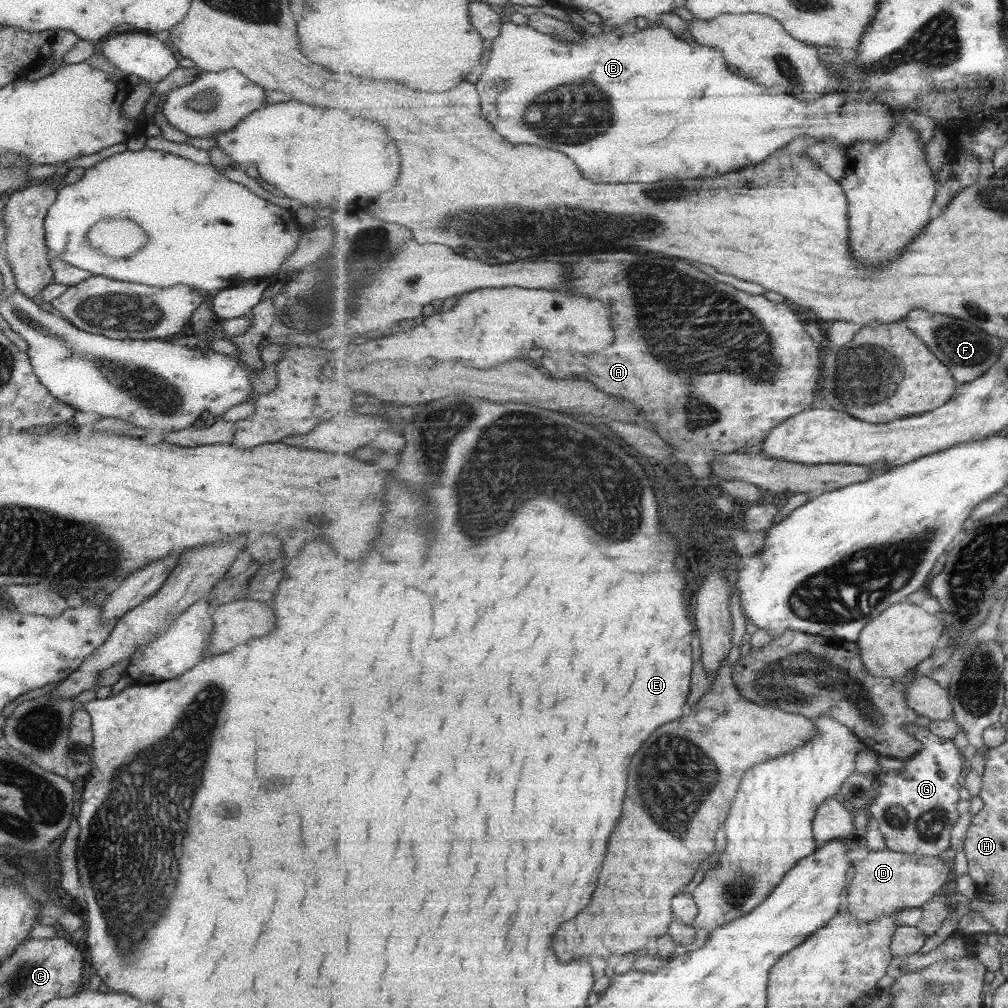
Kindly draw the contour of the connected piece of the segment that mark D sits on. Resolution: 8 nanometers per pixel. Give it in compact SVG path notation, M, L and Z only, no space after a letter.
M889 848L870 851L865 859L855 860L856 873L846 890L845 903L850 913L862 922L872 922L884 914L897 914L904 908L925 906L933 896L944 891L951 878L945 856L905 854Z

